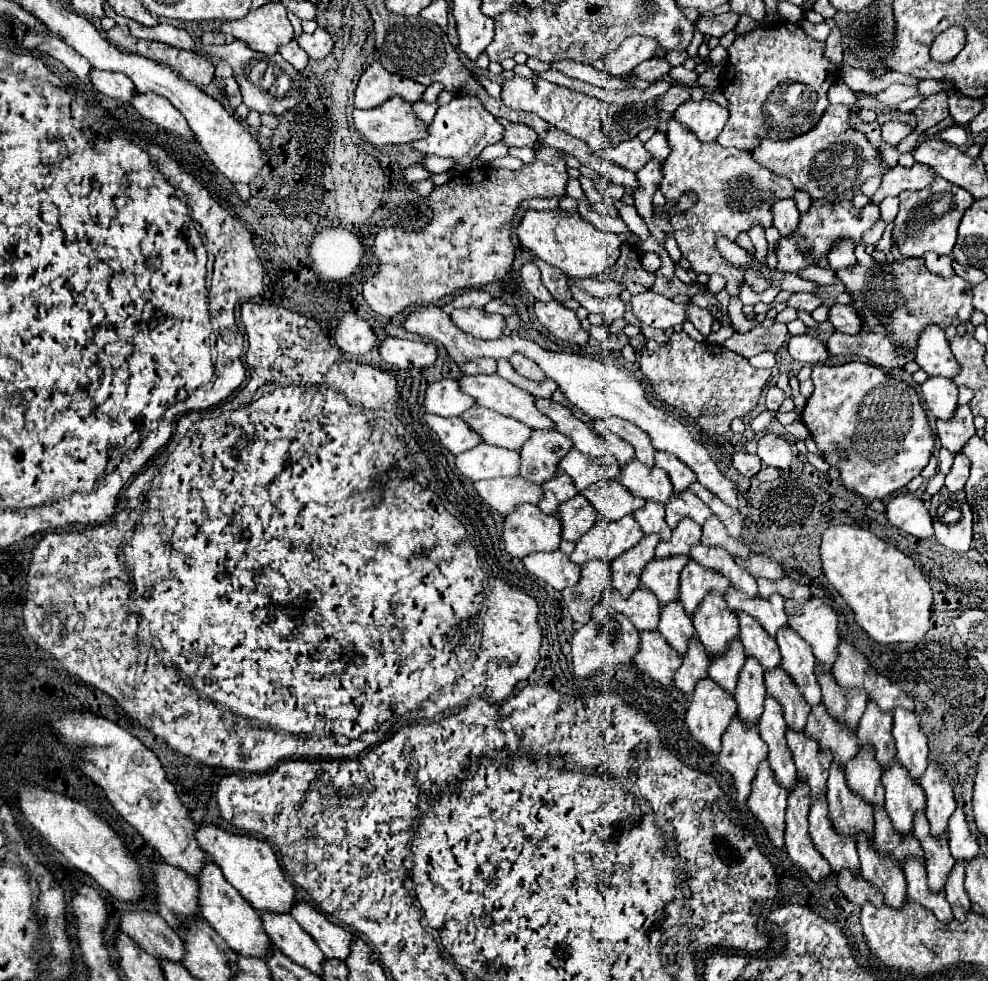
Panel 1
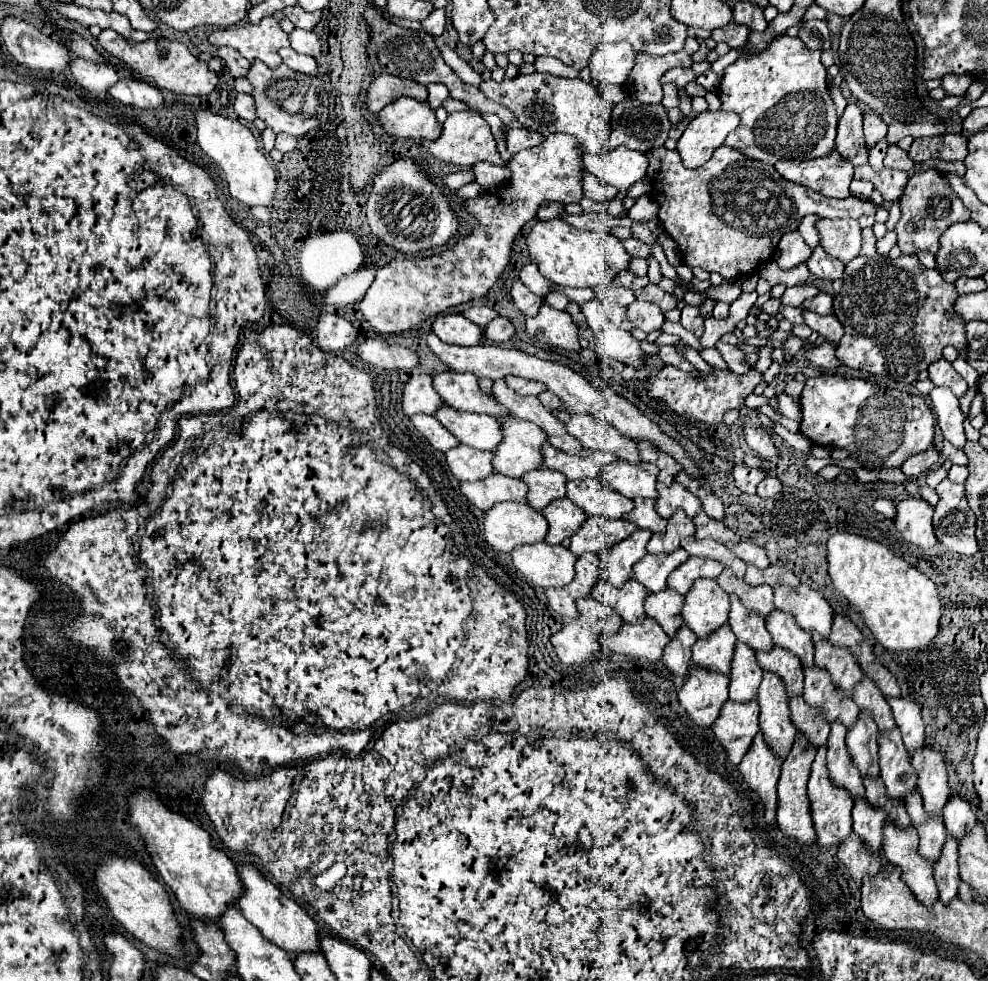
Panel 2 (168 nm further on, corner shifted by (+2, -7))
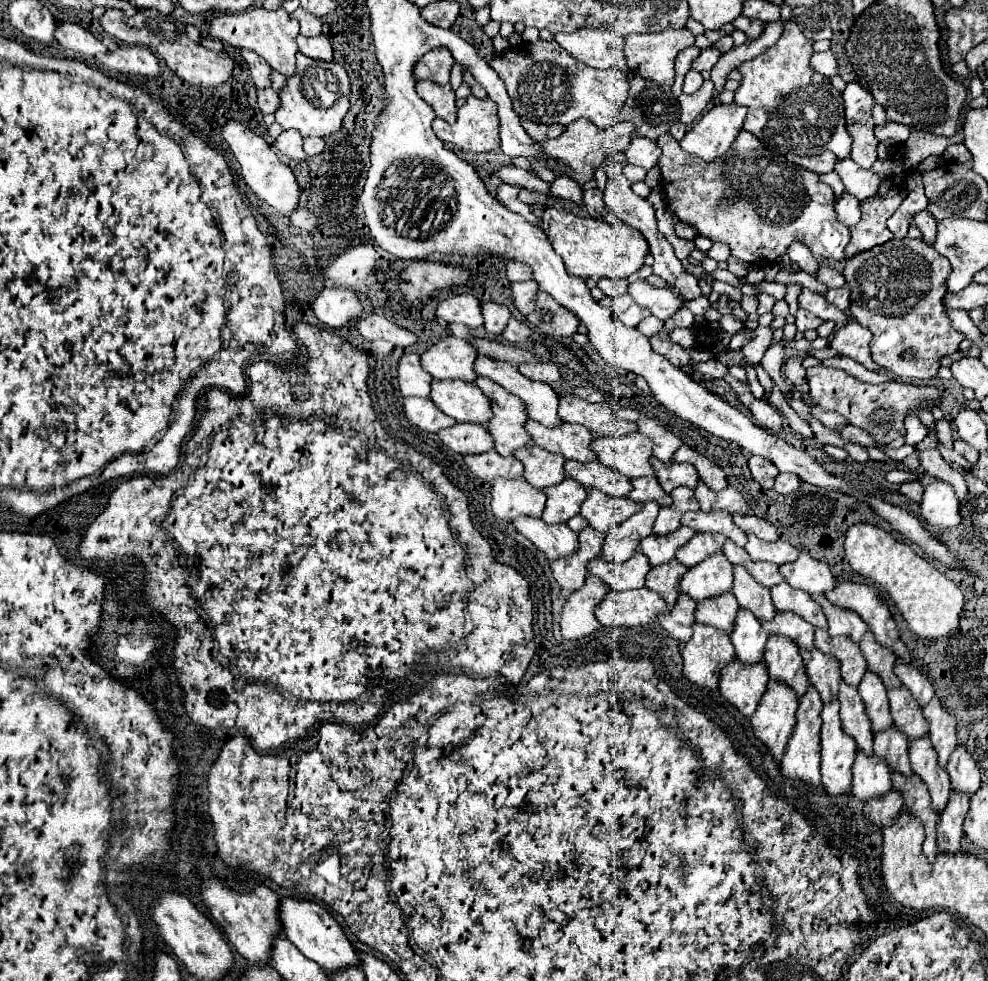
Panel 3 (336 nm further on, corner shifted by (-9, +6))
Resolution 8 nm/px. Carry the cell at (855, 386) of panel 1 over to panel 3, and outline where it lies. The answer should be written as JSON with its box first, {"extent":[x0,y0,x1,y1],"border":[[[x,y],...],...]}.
{"extent":[807,366,939,444],"border":[[[813,366],[807,368],[807,384],[809,384],[809,396],[827,410],[835,410],[843,414],[853,426],[859,426],[867,430],[877,444],[889,444],[899,436],[905,436],[905,412],[909,408],[931,408],[937,398],[939,390],[933,386],[913,386],[913,384],[901,384],[901,382],[885,382],[879,386],[863,384],[851,376],[847,376],[843,370],[837,368],[825,368],[825,366]]]}

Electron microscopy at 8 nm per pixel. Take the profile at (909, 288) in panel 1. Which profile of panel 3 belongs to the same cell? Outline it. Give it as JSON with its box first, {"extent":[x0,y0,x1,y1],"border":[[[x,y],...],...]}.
{"extent":[843,238,965,380],"border":[[[893,238],[887,244],[871,248],[869,252],[861,252],[861,256],[853,256],[853,260],[847,260],[843,276],[847,280],[847,286],[851,288],[849,310],[861,326],[873,332],[871,356],[879,366],[887,368],[889,372],[901,378],[931,380],[937,376],[939,360],[959,350],[959,344],[965,336],[951,326],[951,320],[943,306],[943,296],[947,290],[945,280],[949,278],[949,272],[951,272],[949,260],[937,254],[933,246],[925,244],[921,238],[915,238],[915,240]]]}

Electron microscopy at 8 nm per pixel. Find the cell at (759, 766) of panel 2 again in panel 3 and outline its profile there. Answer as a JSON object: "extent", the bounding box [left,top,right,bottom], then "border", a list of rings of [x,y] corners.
{"extent":[751,680,797,762],"border":[[[769,680],[765,696],[757,704],[757,710],[751,716],[751,726],[755,736],[771,750],[775,760],[779,762],[789,740],[789,732],[793,732],[797,710],[797,694],[795,690],[779,680]]]}

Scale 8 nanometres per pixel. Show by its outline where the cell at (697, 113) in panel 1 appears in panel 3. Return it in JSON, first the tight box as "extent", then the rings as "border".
{"extent":[679,104,745,162],"border":[[[717,104],[701,116],[699,122],[679,142],[681,150],[713,162],[721,158],[743,128],[745,108],[737,104]]]}

